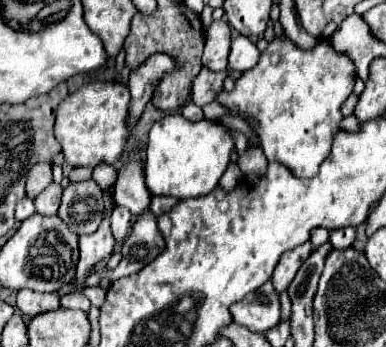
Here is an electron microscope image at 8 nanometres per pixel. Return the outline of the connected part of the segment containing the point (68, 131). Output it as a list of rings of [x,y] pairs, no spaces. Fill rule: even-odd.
[[[90,82],[84,84],[74,94],[70,94],[60,104],[54,126],[54,134],[62,144],[66,162],[70,166],[94,168],[100,160],[106,160],[108,164],[120,160],[130,134],[128,108],[130,108],[130,94],[126,84],[120,82]]]

